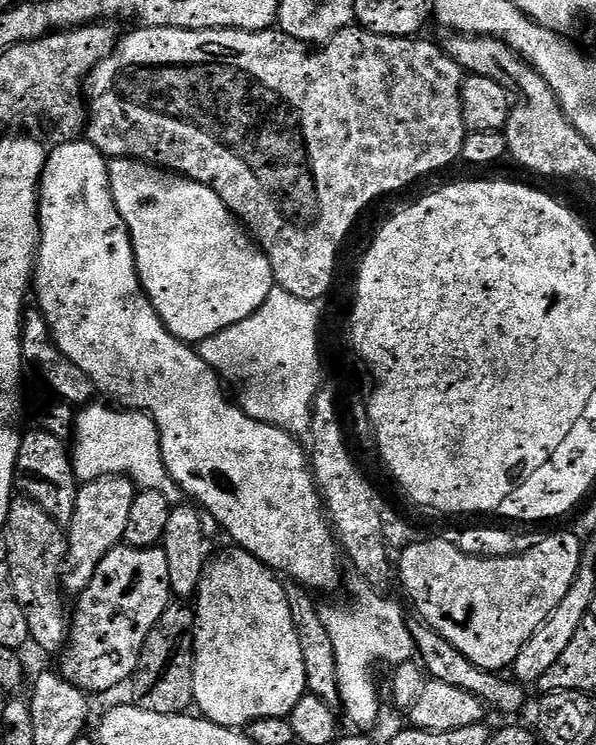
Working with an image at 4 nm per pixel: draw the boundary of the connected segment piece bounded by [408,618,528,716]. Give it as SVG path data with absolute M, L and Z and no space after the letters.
M409 619L408 629L415 640L419 663L431 679L447 682L450 686L458 686L460 690L474 694L483 700L491 711L493 708L494 711L501 712L504 716L516 716L523 710L524 703L528 700L527 694L524 693L527 692L525 685L512 678L503 680L505 678L503 675L474 666L474 662L470 662L470 658L462 654L462 650L450 646L450 642L446 642L446 638L442 638L442 634L438 634L438 630L431 628L425 620Z

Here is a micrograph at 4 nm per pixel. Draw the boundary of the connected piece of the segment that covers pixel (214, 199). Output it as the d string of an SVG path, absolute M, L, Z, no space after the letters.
M109 159L108 173L110 174L110 186L114 194L116 209L118 210L118 214L122 214L122 218L126 222L128 233L132 239L134 254L136 255L136 269L140 275L140 285L144 288L144 292L150 298L154 310L160 315L164 325L179 340L199 342L210 338L214 334L226 330L226 326L234 326L234 322L242 322L246 318L250 318L254 314L254 310L258 310L258 306L262 306L262 302L266 302L270 290L274 287L272 263L268 261L268 256L260 249L260 245L252 239L251 235L242 227L240 221L225 206L222 198L218 198L218 194L214 194L214 190L210 190L205 184L199 184L165 169L157 168L154 164L145 164L142 160Z

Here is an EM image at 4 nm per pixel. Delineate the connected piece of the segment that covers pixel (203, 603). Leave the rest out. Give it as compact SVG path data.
M232 546L229 549L229 552L209 559L194 597L196 665L193 668L193 698L199 715L205 720L223 728L243 729L253 720L291 717L294 706L298 706L308 692L308 683L302 645L298 642L298 630L294 630L294 618L290 615L286 587L280 584L281 577L243 548Z

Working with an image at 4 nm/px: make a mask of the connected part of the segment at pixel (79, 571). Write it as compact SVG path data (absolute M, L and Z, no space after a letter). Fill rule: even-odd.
M103 476L79 485L74 518L67 525L68 558L62 569L62 588L65 593L79 594L90 586L94 570L106 558L106 554L123 541L126 521L130 519L130 506L134 506L138 488L127 476Z

